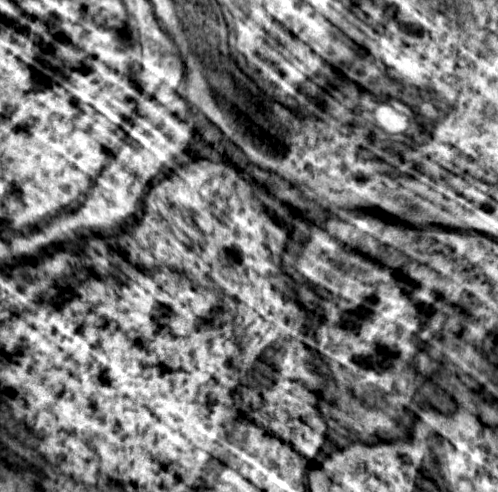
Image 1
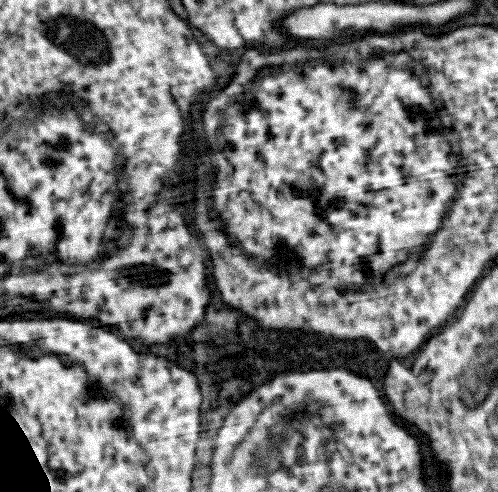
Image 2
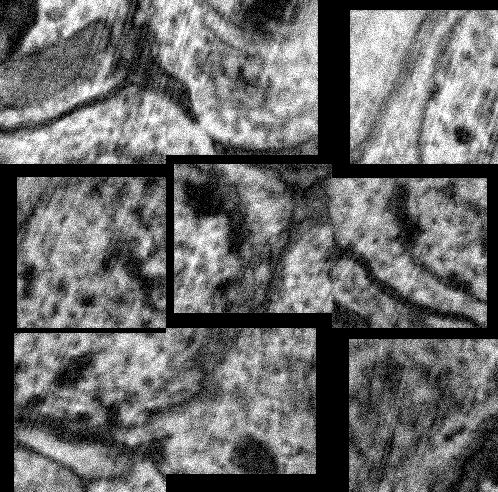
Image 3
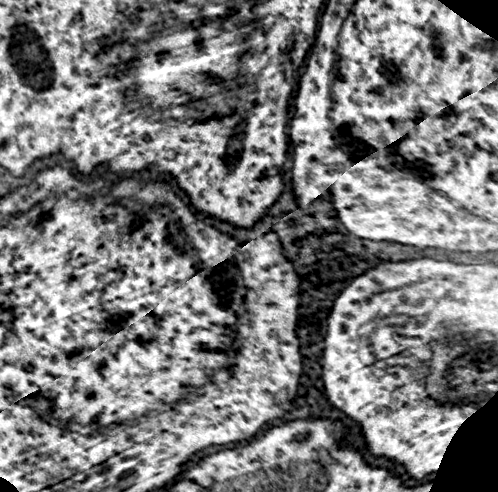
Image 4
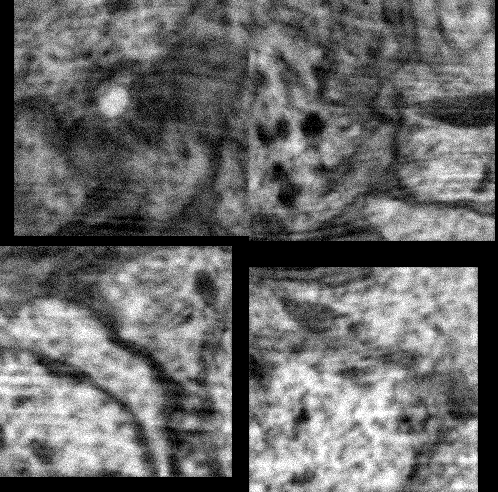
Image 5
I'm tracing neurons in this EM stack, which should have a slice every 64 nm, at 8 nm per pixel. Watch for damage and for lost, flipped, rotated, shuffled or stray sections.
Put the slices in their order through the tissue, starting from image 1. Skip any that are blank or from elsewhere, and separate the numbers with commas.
1, 5, 2, 4, 3

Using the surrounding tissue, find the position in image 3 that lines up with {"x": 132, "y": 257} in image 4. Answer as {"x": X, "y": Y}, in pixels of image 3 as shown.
{"x": 198, "y": 275}

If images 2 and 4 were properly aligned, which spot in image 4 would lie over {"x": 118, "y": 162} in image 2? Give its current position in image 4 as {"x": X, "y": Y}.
{"x": 138, "y": 120}

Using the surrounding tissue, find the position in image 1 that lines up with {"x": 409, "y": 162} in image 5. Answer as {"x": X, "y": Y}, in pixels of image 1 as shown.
{"x": 360, "y": 458}

